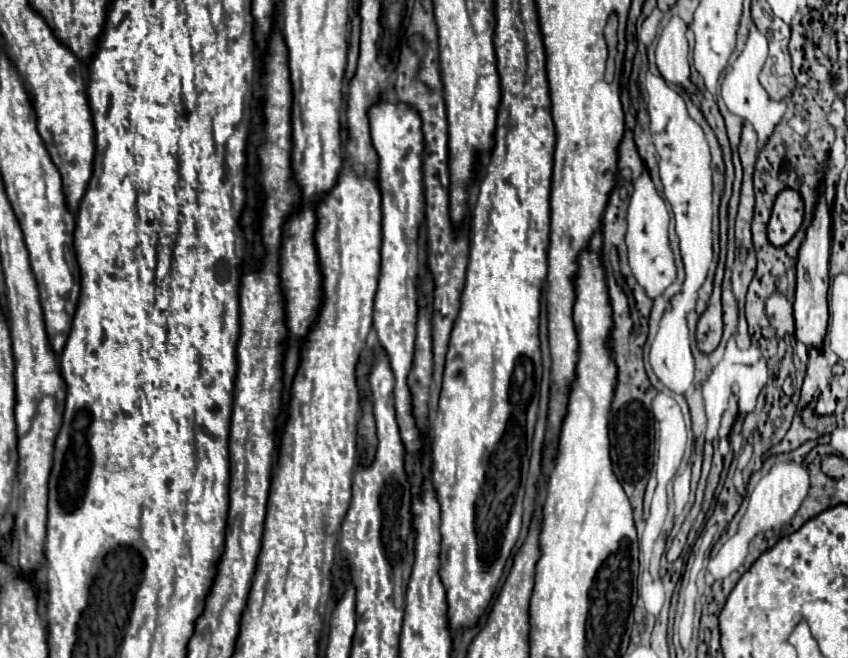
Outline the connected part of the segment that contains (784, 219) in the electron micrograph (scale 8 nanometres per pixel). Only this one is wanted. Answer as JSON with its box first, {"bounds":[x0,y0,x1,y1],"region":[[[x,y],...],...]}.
{"bounds":[767,189,803,247],"region":[[[783,189],[777,199],[771,213],[771,221],[767,225],[769,241],[775,247],[781,247],[791,241],[791,237],[799,231],[803,223],[803,199],[795,189]]]}

